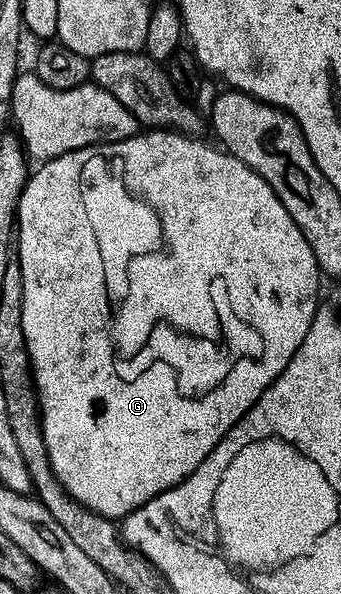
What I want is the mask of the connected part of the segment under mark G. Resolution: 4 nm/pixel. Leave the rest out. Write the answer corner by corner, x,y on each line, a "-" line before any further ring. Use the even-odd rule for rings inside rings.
148,129
117,143
98,143
95,147
83,147
77,151
62,153
58,157
41,162
37,166
40,168
37,171
35,168
29,174
28,184
25,185
20,204
16,207
18,254
22,269
22,333
26,337
28,356
32,362
32,377
36,380
36,395
40,399
40,428
44,434
48,460
58,481
66,489
66,493
71,499
76,499
84,507
96,511
99,515
105,515
106,518
113,521
123,520
128,512
138,510
142,505
146,505
146,501
150,501
163,491
169,491
170,488
176,487
193,471
196,471
204,456
212,452
212,448
223,439
228,430
235,426
241,417
252,408
253,400
251,398
244,399
244,387
248,391
259,393
264,391
268,384
273,383
280,376
280,368
288,364
290,357
294,357
298,345
302,345
304,330
312,323
314,307
312,291
308,288
308,283
316,283
322,279
322,272
320,266
314,261
314,253
310,249
302,229
296,224
294,217
290,217
290,213
286,213
286,205
282,205
282,201
278,201
274,189
270,189
270,185
261,175
254,173
254,169
250,169
245,163
238,161
219,146
211,147
202,140
203,138
182,135
171,129

